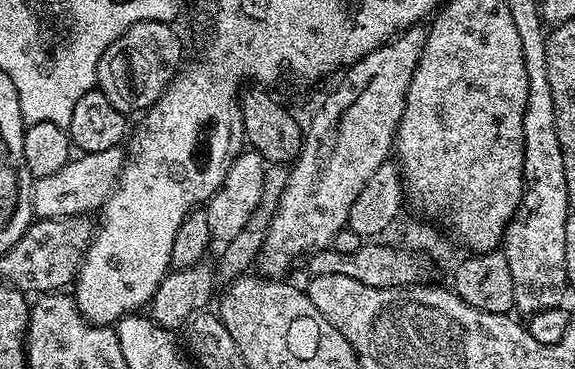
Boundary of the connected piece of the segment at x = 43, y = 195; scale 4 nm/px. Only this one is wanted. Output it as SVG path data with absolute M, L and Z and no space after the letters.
M115 146L106 148L106 152L81 153L62 168L58 168L58 172L54 172L51 176L35 179L32 184L33 215L37 219L78 218L99 211L104 201L116 189L125 161L125 151L120 146Z

